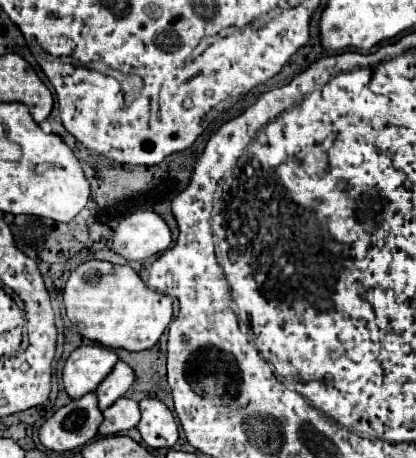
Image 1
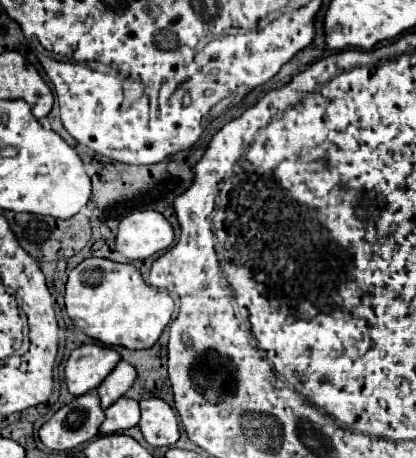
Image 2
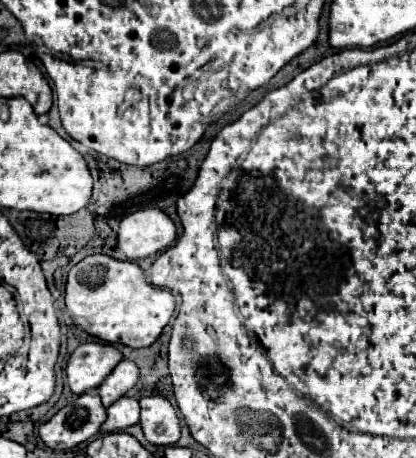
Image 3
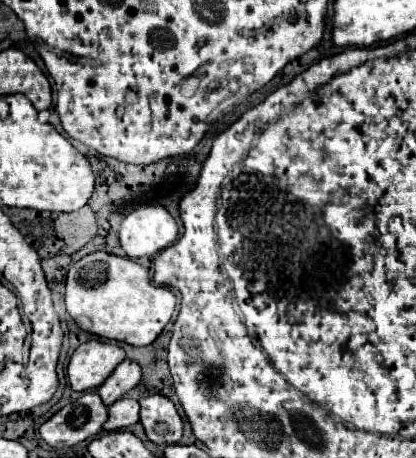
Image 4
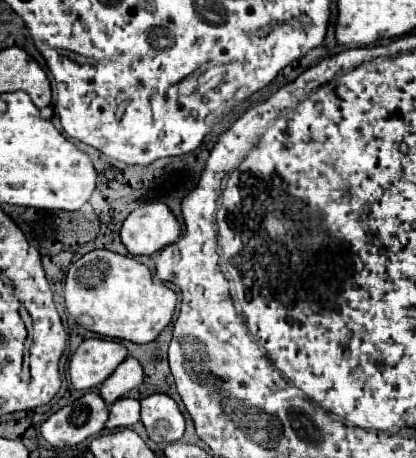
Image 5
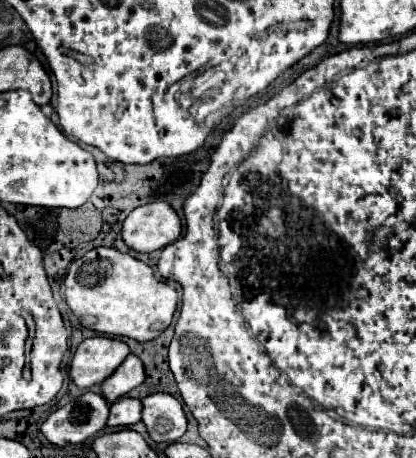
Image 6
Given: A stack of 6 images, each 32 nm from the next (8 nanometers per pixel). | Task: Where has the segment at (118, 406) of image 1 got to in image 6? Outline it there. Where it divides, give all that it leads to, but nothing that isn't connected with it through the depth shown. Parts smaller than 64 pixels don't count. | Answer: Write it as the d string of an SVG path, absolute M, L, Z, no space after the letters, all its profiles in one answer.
M120 398L110 406L110 418L108 426L132 426L140 420L142 414L142 404L136 398Z

